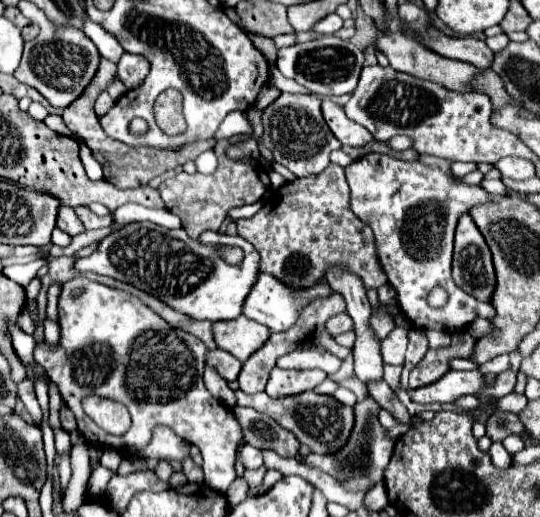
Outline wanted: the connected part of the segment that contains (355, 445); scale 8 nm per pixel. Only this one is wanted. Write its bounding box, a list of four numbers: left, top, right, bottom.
[301,396,395,490]

